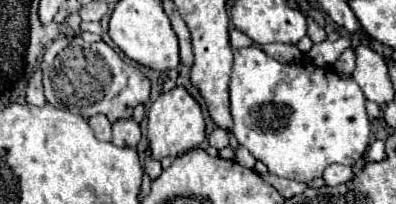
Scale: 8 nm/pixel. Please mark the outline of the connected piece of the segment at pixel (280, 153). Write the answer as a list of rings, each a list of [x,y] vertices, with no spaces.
[[[244,47],[244,49],[234,49],[234,69],[230,77],[230,111],[234,119],[232,133],[236,135],[238,143],[244,145],[258,161],[262,161],[270,173],[284,177],[284,179],[294,179],[300,183],[310,183],[316,177],[322,177],[324,169],[332,163],[342,163],[342,165],[354,165],[368,149],[370,145],[370,119],[366,115],[366,97],[356,85],[354,79],[342,79],[336,75],[330,67],[318,67],[314,63],[278,63],[276,59],[268,57],[262,49],[258,47]]]

